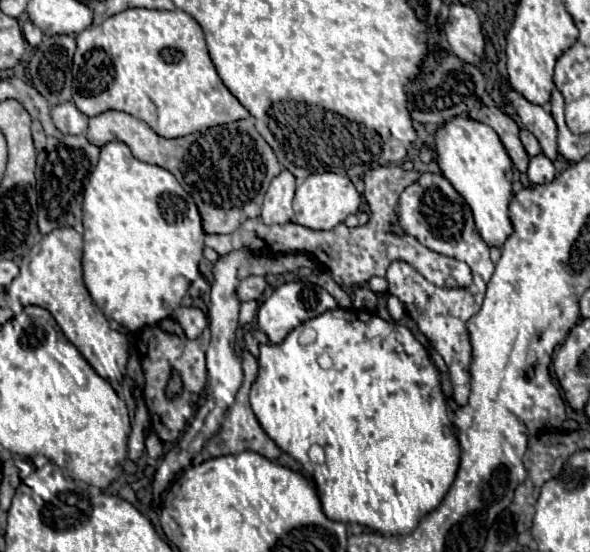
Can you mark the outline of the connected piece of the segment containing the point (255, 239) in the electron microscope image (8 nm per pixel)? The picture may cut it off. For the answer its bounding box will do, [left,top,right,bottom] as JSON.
[205,166,471,288]

